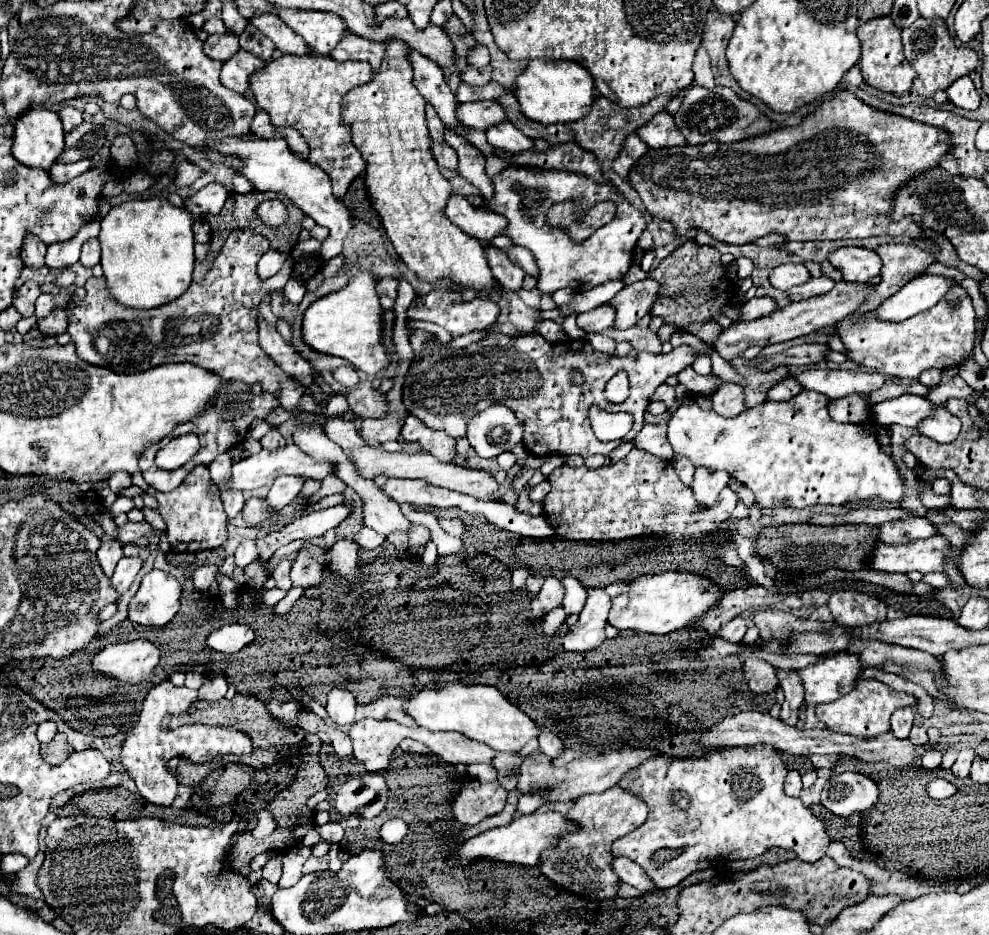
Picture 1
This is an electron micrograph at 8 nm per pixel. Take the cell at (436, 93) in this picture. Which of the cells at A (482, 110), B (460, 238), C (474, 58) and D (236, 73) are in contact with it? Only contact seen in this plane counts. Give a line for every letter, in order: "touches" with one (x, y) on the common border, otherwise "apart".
A: touches (456, 116)
B: touches (413, 78)
C: apart
D: apart

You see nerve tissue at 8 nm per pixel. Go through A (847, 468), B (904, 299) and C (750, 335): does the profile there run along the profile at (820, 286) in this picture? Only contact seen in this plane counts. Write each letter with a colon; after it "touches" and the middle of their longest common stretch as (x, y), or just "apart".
A: apart
B: apart
C: touches (814, 296)

